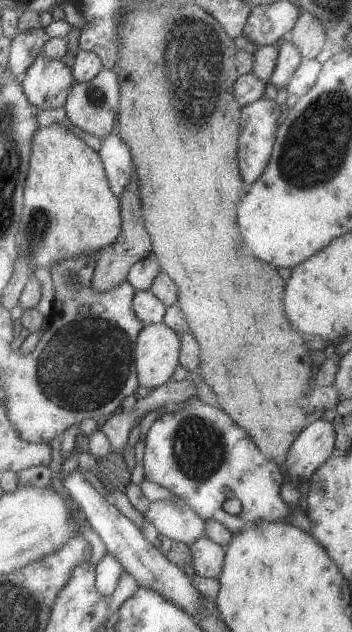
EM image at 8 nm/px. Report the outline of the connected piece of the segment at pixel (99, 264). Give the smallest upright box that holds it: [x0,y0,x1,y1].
[90,178,151,292]

